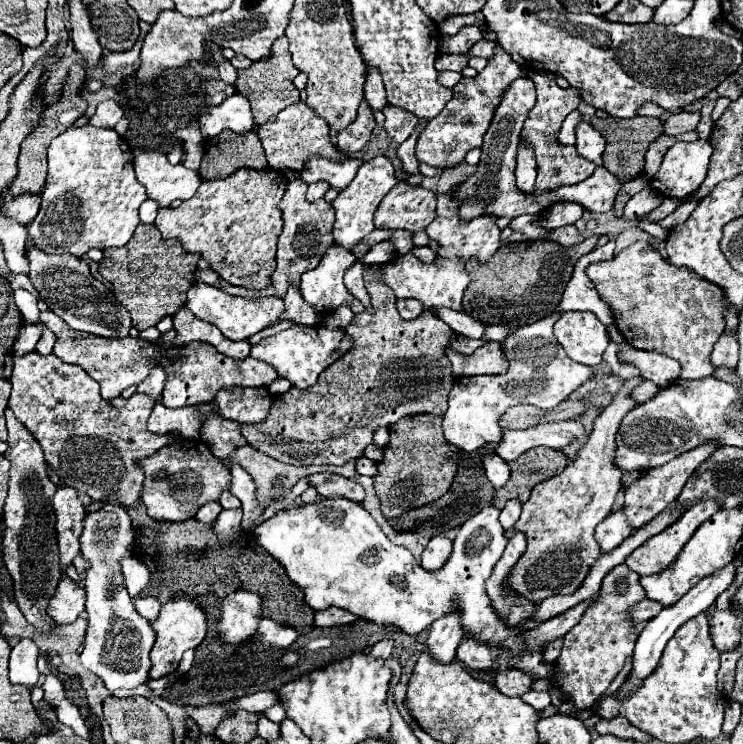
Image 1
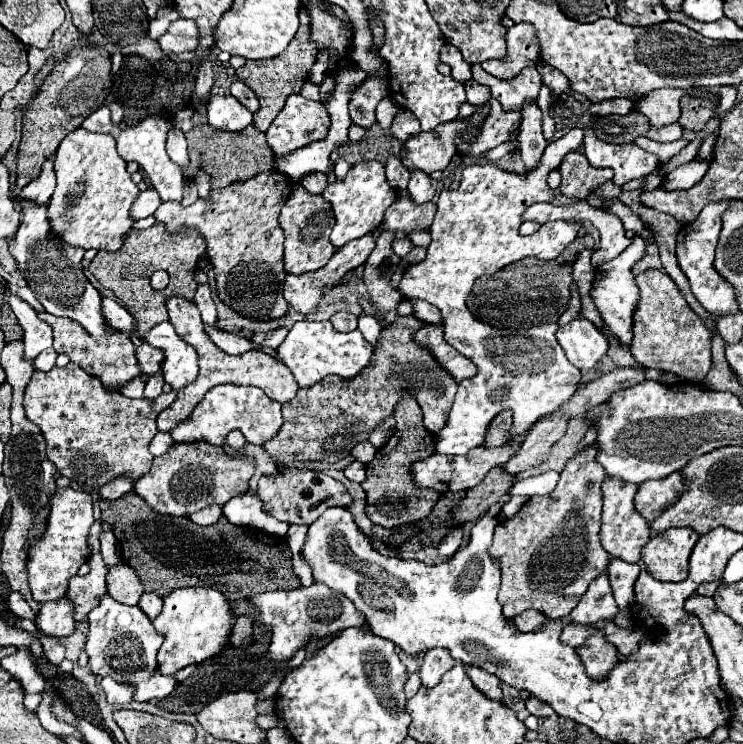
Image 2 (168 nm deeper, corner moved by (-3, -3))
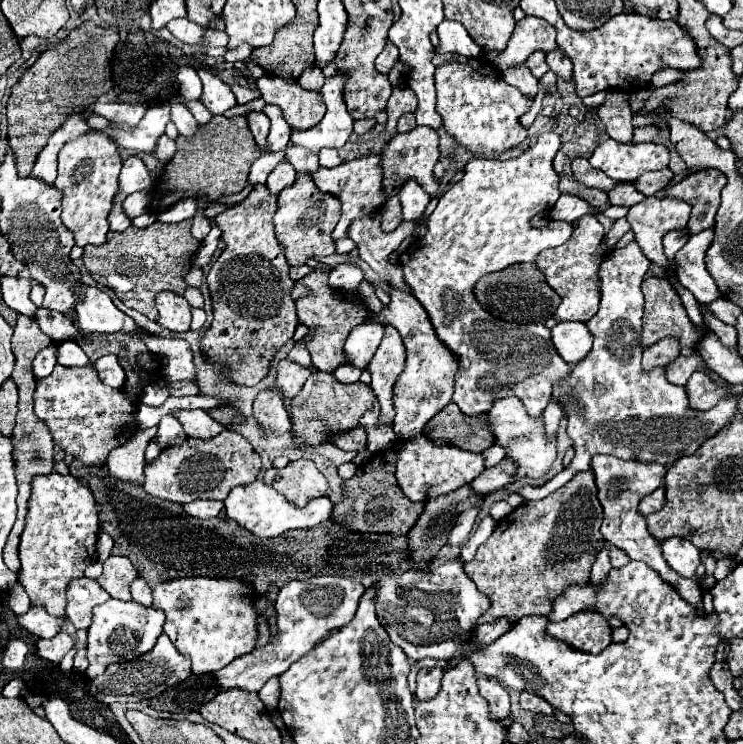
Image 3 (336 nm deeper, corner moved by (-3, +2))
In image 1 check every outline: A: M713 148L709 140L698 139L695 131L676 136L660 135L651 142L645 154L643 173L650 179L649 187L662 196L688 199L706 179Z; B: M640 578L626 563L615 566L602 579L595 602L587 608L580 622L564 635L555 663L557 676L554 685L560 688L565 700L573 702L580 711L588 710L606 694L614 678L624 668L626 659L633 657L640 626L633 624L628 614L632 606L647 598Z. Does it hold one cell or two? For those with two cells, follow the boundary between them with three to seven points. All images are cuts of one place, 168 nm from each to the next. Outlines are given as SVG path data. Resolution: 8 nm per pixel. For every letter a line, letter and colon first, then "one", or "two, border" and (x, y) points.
A: two, border (697, 139), (679, 140), (663, 156), (658, 169), (650, 179)
B: one

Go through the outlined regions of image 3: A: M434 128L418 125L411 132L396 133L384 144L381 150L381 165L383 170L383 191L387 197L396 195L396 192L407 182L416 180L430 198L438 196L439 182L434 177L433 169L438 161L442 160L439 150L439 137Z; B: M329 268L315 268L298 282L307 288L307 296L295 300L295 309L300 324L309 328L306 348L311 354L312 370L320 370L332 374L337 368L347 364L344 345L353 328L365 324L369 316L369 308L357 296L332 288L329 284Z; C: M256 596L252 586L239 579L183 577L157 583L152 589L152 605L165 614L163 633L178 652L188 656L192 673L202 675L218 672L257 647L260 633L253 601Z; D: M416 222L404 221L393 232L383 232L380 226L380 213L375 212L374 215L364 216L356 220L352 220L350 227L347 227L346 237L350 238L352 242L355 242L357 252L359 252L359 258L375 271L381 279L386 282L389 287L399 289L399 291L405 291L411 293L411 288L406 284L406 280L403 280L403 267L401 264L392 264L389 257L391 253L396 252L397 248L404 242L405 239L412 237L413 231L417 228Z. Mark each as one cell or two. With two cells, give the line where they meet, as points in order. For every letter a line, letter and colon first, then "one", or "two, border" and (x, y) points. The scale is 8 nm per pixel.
A: one
B: one
C: one
D: one

